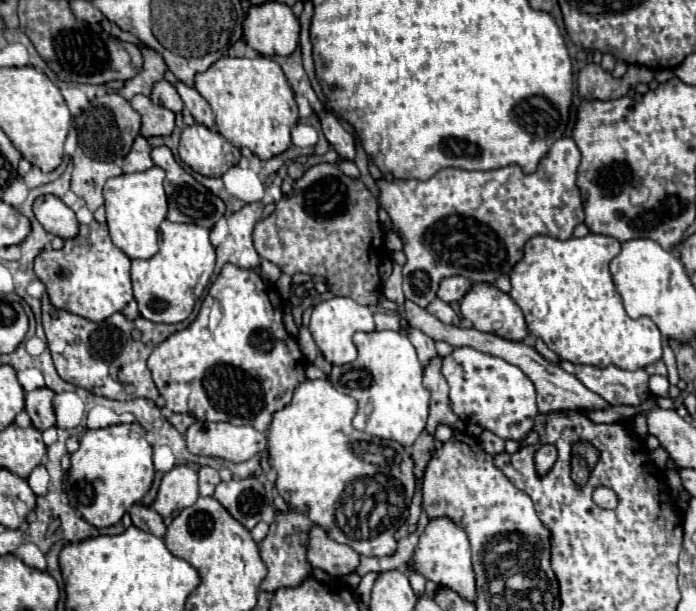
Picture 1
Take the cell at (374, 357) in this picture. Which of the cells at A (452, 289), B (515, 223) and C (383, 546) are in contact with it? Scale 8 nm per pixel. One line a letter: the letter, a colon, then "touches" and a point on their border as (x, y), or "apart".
A: apart
B: apart
C: touches (354, 415)

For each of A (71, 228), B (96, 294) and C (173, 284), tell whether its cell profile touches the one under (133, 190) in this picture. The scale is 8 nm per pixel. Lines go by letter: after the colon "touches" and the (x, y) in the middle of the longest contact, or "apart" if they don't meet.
A: apart
B: touches (115, 244)
C: touches (158, 245)

